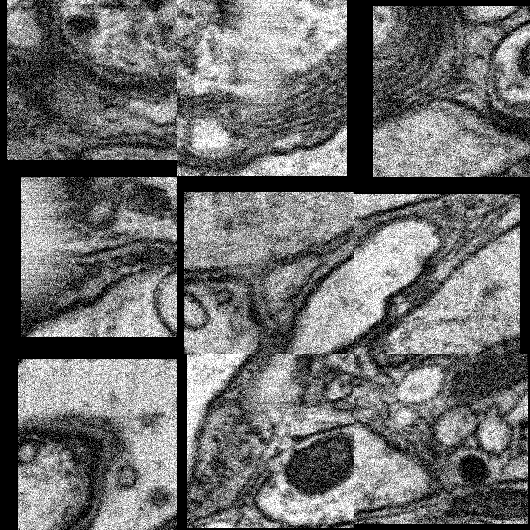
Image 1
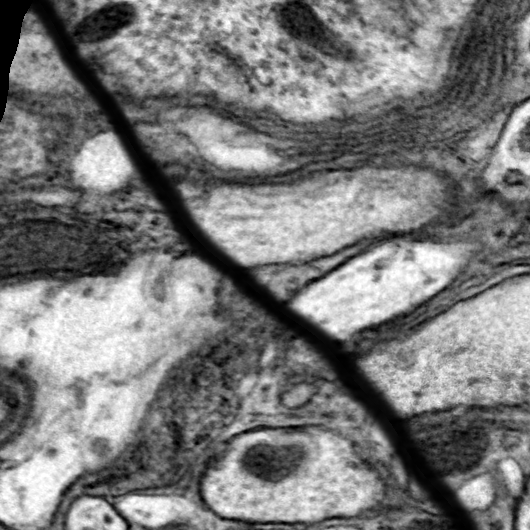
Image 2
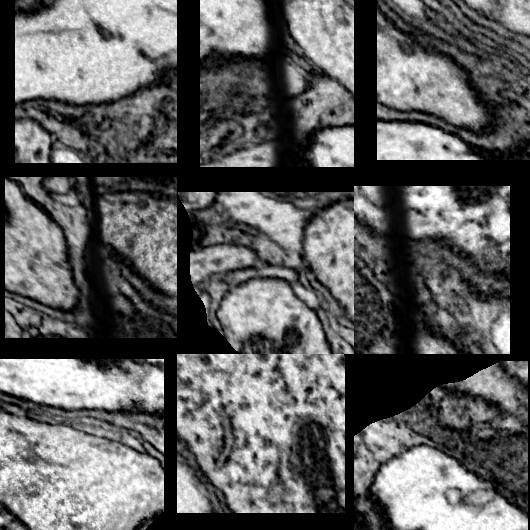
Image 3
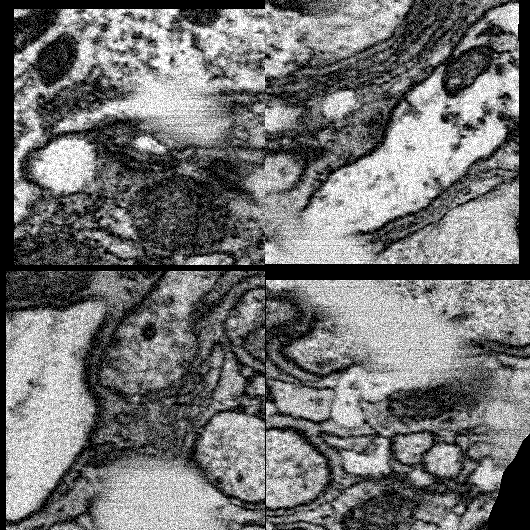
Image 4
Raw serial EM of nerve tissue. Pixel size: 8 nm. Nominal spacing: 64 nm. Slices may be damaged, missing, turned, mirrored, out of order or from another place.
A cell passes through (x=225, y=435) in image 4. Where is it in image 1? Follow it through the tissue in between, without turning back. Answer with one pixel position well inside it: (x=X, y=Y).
(x=344, y=475)

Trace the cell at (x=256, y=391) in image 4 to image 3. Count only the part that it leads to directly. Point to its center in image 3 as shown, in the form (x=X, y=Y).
(x=52, y=183)

